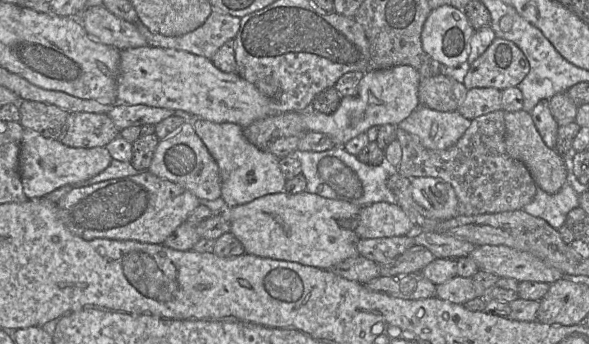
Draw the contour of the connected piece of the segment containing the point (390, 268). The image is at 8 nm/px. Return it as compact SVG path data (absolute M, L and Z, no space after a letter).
M414 245L394 259L379 264L379 274L394 276L421 272L433 260L435 260L434 255L426 247Z

